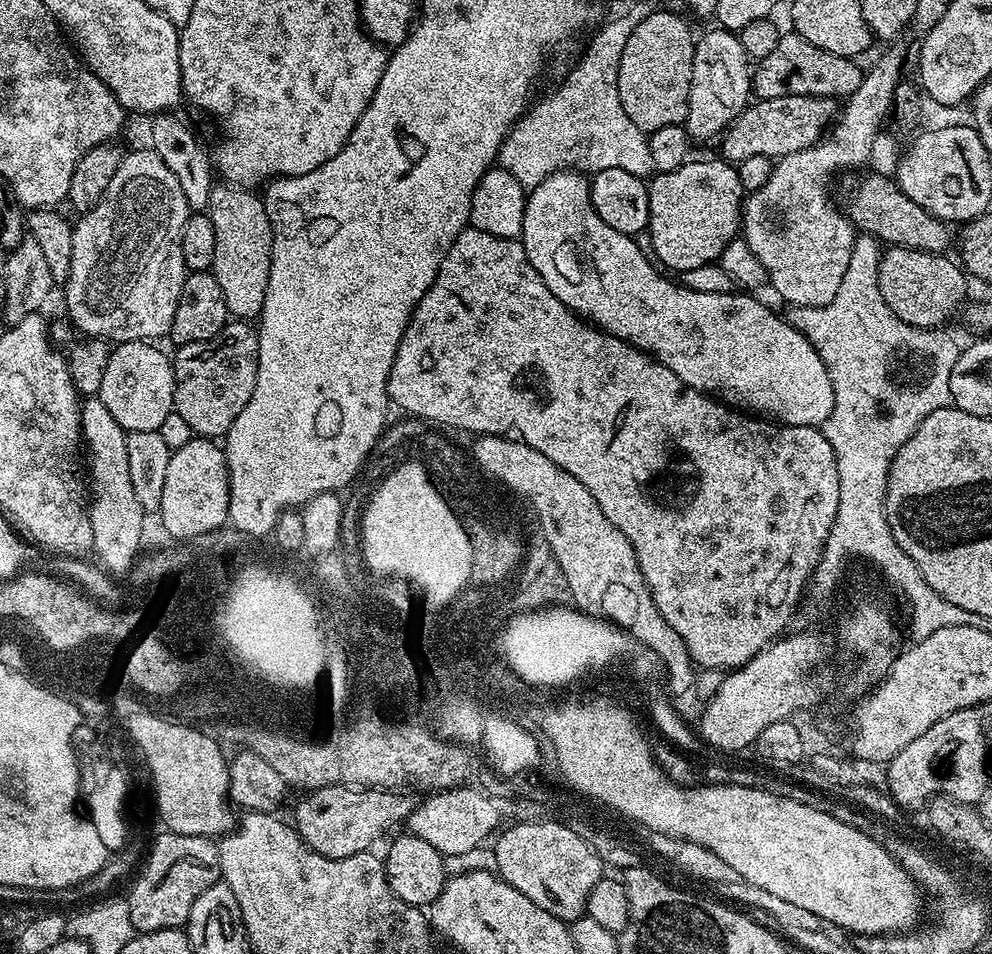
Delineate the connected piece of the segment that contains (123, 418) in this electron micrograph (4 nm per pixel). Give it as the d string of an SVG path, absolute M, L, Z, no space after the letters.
M126 340L112 348L110 362L106 362L106 374L102 378L98 397L127 433L138 430L159 432L166 414L174 410L172 403L176 379L172 360L169 353L167 356L156 347L155 343L147 340Z

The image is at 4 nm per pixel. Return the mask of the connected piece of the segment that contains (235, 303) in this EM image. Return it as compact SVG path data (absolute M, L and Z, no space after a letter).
M216 182L212 185L206 214L210 222L214 222L214 262L210 271L218 286L222 286L222 298L226 298L229 317L240 322L255 321L266 302L266 286L270 282L272 265L272 227L264 201L255 191L241 188L239 184Z

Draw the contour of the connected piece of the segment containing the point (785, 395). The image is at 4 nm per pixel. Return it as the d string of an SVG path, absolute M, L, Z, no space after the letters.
M579 170L555 172L550 174L550 178L546 178L546 182L542 182L536 188L531 189L524 202L524 217L522 218L522 230L519 239L526 250L526 258L530 258L530 266L534 266L534 270L538 270L542 282L546 282L550 294L554 294L554 298L561 300L569 310L575 312L585 321L591 322L600 331L609 332L610 335L619 340L627 340L629 344L633 344L641 352L646 352L649 356L655 358L662 366L674 370L674 374L678 374L678 378L682 378L682 382L686 386L697 388L699 392L705 394L711 394L737 410L755 414L757 417L778 424L810 426L811 428L823 426L830 410L834 410L834 386L830 382L830 374L826 370L818 350L814 350L814 346L810 346L810 342L804 337L803 333L794 330L794 326L790 326L787 319L780 317L779 320L762 301L755 300L752 297L755 295L741 294L736 290L726 294L698 294L698 290L685 288L683 283L676 281L675 284L674 281L667 280L663 276L665 273L653 263L650 257L642 254L639 243L633 237L622 234L611 226L606 226L606 222L602 222L602 218L598 218L590 198L590 180L585 173Z

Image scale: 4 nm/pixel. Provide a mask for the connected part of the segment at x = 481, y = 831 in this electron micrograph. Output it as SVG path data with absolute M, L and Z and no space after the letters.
M452 786L429 795L413 807L406 821L407 831L411 835L422 838L422 842L430 842L430 846L434 846L434 850L438 850L443 857L481 847L487 841L484 839L501 827L497 801L479 787L464 787Z

